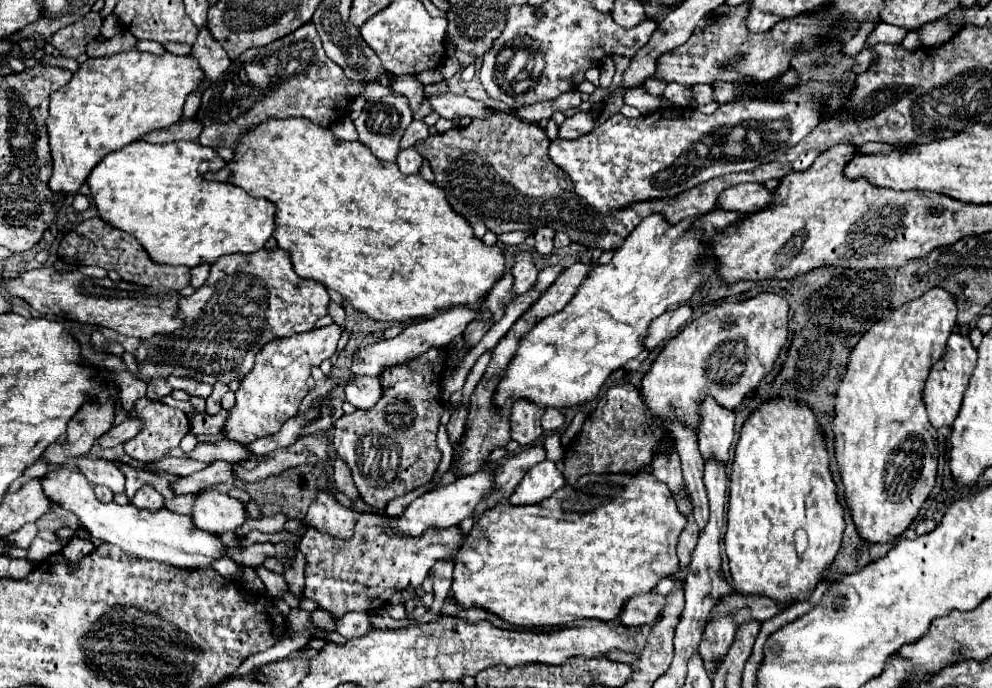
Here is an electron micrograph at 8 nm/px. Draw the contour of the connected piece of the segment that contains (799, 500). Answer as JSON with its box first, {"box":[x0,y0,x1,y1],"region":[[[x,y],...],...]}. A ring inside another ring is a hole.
{"box":[724,398,844,604],"region":[[[788,398],[764,402],[744,422],[730,476],[728,498],[728,528],[724,536],[726,556],[730,560],[732,586],[738,594],[760,594],[778,604],[794,604],[808,600],[824,572],[832,566],[844,532],[844,510],[836,498],[836,486],[830,472],[830,460],[824,444],[824,434],[804,404]],[[802,528],[808,534],[808,548],[798,556],[794,548],[794,532]]]}

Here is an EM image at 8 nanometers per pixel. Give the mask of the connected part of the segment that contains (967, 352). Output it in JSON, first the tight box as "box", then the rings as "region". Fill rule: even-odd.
{"box":[922,334,976,430],"region":[[[952,334],[948,338],[948,342],[946,342],[942,358],[930,368],[930,374],[928,374],[924,390],[922,390],[922,400],[926,404],[926,412],[928,412],[930,424],[936,430],[944,428],[944,426],[950,426],[956,420],[960,404],[962,404],[964,390],[968,386],[968,380],[970,380],[974,368],[976,368],[976,350],[972,348],[968,336]]]}

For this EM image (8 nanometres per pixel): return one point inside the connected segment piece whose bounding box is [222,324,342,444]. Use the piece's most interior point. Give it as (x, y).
(271, 393)

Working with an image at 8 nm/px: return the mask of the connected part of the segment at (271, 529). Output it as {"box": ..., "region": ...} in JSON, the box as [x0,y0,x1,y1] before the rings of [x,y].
{"box":[234,514,286,538],"region":[[[276,514],[276,516],[262,516],[262,518],[252,518],[248,516],[248,520],[234,530],[234,534],[238,538],[244,538],[250,532],[250,530],[260,530],[260,532],[266,532],[266,534],[274,534],[274,532],[280,532],[286,524],[286,516],[284,514]]]}

